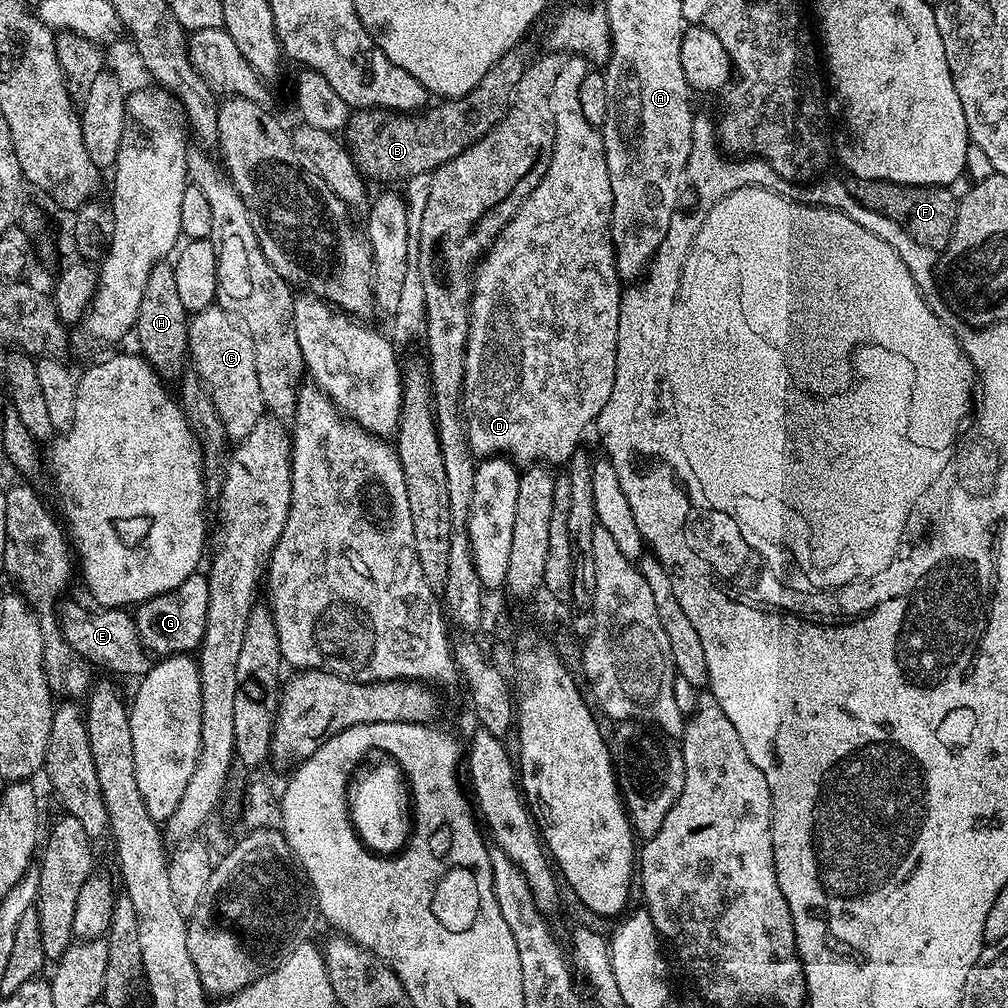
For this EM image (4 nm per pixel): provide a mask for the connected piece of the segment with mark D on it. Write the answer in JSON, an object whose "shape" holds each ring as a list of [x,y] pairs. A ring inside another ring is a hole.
{"shape":[[[568,56],[562,71],[554,82],[554,91],[550,94],[550,106],[554,106],[554,150],[546,174],[538,186],[526,198],[526,202],[514,214],[511,222],[496,235],[487,252],[480,257],[472,278],[472,303],[468,305],[470,326],[466,342],[464,359],[464,389],[460,406],[464,414],[468,445],[472,455],[477,458],[499,456],[508,457],[517,466],[531,466],[543,462],[548,466],[567,465],[569,458],[581,447],[580,435],[587,428],[593,427],[602,406],[614,390],[616,377],[616,347],[618,346],[618,322],[620,321],[620,297],[622,281],[616,272],[616,255],[612,249],[612,191],[610,190],[610,170],[606,170],[606,150],[604,138],[599,127],[591,125],[582,114],[581,83],[589,74],[590,64],[583,56]]]}

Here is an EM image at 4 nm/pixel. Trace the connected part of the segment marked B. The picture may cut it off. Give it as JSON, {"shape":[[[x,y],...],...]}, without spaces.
{"shape":[[[524,42],[515,44],[509,52],[502,54],[502,58],[498,58],[498,62],[494,62],[494,66],[486,70],[482,82],[478,82],[478,86],[474,86],[474,90],[470,90],[464,96],[441,99],[436,102],[436,105],[433,103],[415,114],[389,112],[383,108],[361,108],[353,111],[349,115],[348,124],[344,127],[342,136],[346,141],[347,151],[352,153],[352,161],[356,163],[356,169],[360,171],[361,176],[369,181],[399,180],[399,182],[405,182],[414,178],[415,175],[435,172],[437,168],[450,162],[450,158],[458,158],[462,150],[474,146],[474,142],[482,139],[511,108],[518,82],[522,82],[522,74],[528,69],[530,63],[526,45],[527,43]]]}

